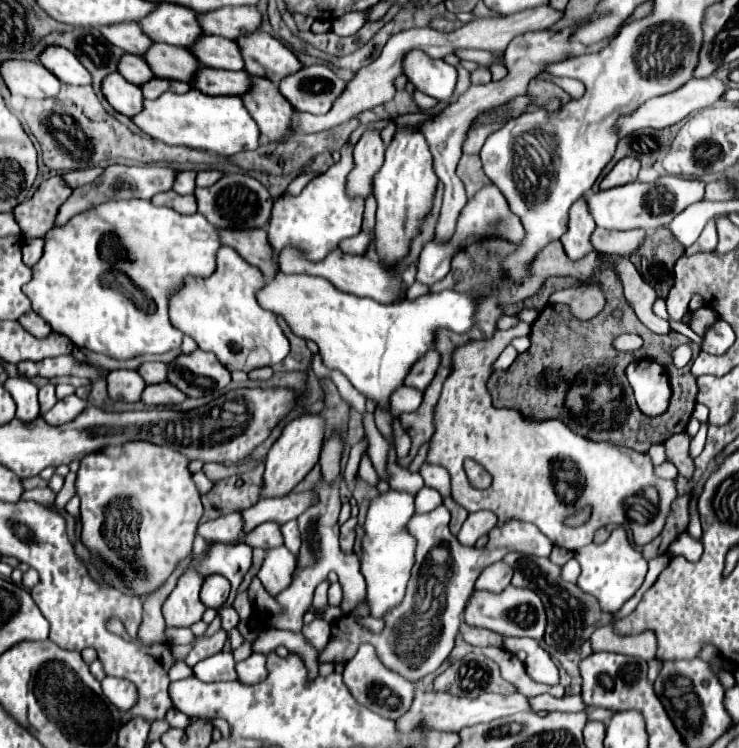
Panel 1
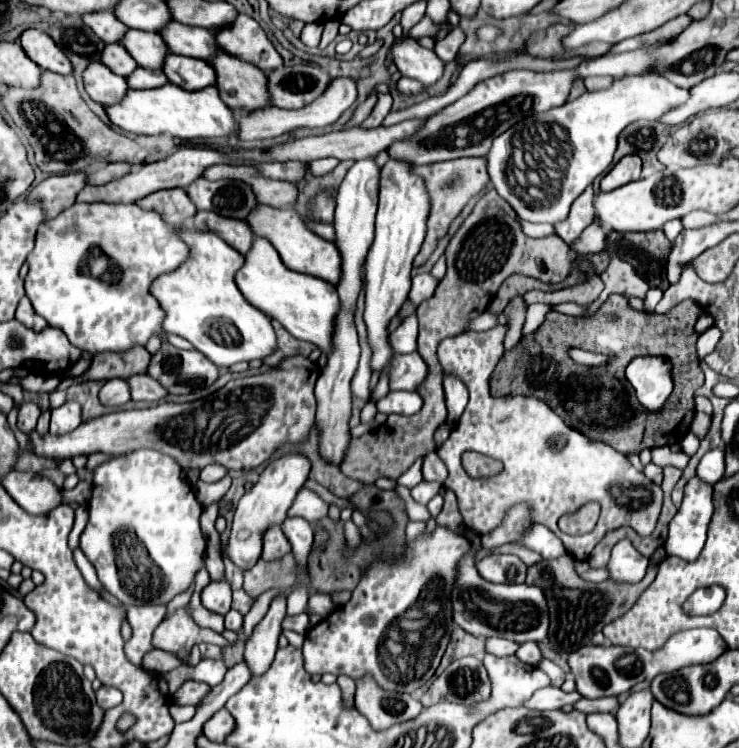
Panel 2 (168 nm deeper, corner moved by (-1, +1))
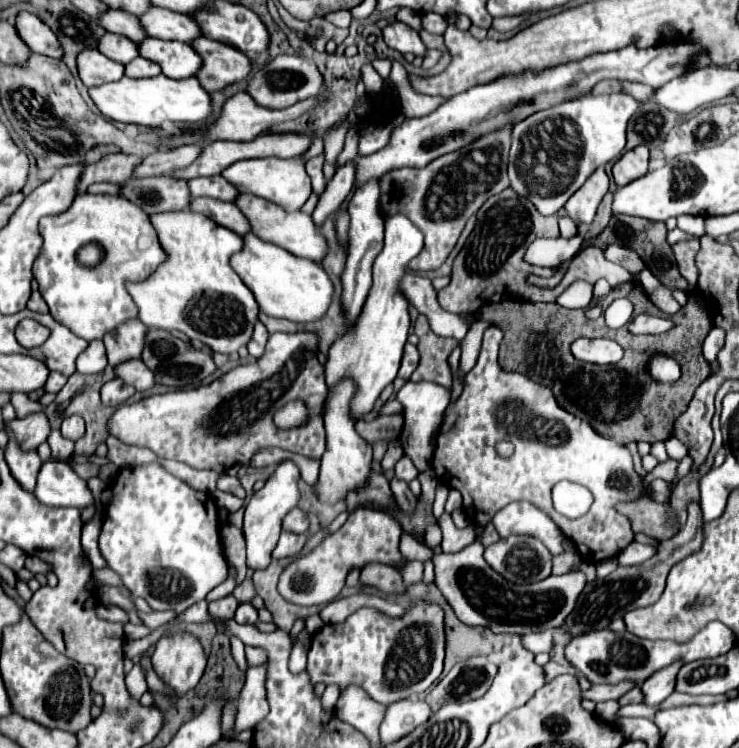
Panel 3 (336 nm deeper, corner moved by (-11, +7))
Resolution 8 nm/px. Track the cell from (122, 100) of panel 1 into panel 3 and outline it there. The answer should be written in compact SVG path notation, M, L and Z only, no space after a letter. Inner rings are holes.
M89 48L77 56L77 68L83 84L87 88L101 86L107 82L117 82L125 76L125 66L119 62L111 62L99 50Z

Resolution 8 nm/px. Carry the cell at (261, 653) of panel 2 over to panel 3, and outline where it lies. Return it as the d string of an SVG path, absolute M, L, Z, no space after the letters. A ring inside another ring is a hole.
M267 662L261 666L251 666L247 670L245 686L239 694L239 706L237 706L237 720L235 730L241 732L245 728L255 728L259 720L269 712L267 698L265 698L265 678L267 678Z

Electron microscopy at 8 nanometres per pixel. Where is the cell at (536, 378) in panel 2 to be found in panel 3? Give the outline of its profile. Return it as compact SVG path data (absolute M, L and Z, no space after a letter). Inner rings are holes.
M637 282L623 284L615 288L607 300L603 300L603 306L609 306L611 300L615 298L629 298L635 304L635 314L653 314L661 318L673 320L673 328L667 332L669 338L661 336L635 336L627 328L611 330L605 324L605 318L591 320L585 316L585 310L569 310L559 306L557 302L551 304L519 304L517 300L503 300L497 304L487 304L483 306L481 318L497 324L505 338L501 342L499 350L499 364L505 372L519 372L527 376L529 380L547 386L553 390L557 402L561 408L571 412L573 416L579 416L581 420L589 422L601 436L611 438L621 444L629 442L639 442L645 440L649 444L667 440L673 436L673 424L675 418L679 418L679 410L687 410L687 404L693 398L693 392L697 386L711 376L711 366L705 360L701 348L703 340L713 328L711 316L703 304L701 298L689 296L687 304L677 312L677 314L663 314L651 300L649 296L641 290ZM587 336L587 338L611 338L617 344L623 346L625 356L619 360L619 364L611 366L597 366L597 364L585 364L573 358L569 346L573 340ZM651 344L651 346L647 346ZM657 352L673 356L681 364L681 378L679 382L673 384L659 384L647 374L647 362L649 356ZM683 406L683 408L681 408ZM671 410L671 416L669 416ZM651 422L651 430L647 424Z

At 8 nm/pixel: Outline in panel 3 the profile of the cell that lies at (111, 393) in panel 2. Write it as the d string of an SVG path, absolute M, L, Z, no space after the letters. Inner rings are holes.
M113 378L111 382L103 384L103 388L101 388L101 400L105 406L119 406L125 400L129 400L133 394L135 394L135 388L127 386L119 378Z

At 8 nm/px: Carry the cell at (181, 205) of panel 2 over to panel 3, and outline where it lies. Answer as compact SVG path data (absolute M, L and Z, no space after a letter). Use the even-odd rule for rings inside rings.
M151 176L151 178L131 178L125 182L121 194L139 204L145 212L175 212L187 210L191 204L189 186L185 180L175 180L171 176Z

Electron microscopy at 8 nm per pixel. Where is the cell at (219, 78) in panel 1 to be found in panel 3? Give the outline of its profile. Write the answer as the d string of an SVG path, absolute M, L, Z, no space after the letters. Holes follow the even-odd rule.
M147 38L139 44L139 54L161 66L163 74L175 80L197 76L203 62L193 46L183 42L165 42L157 38Z

